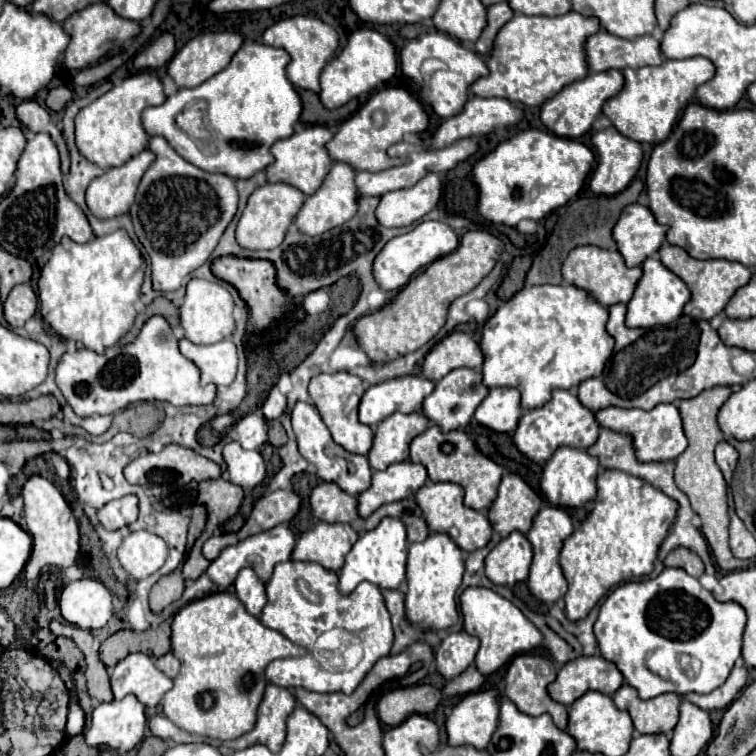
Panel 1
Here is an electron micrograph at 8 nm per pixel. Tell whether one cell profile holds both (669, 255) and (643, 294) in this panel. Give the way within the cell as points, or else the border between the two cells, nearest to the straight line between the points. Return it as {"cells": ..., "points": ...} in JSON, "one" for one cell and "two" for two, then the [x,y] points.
{"cells":"two","points":[[657,255],[664,264],[664,267],[667,267],[674,275],[680,277],[690,290],[691,299],[686,303],[683,314]]}

